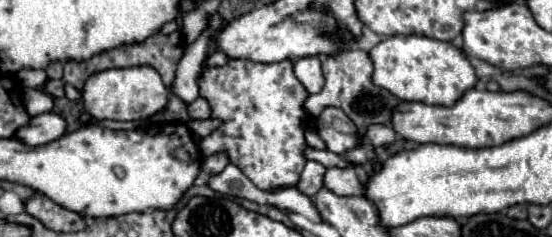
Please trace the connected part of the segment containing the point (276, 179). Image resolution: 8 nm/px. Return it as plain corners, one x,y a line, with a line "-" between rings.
229,59
223,67
203,67
199,73
199,95
209,101
211,117
219,119
221,125
207,137
201,139
201,157
207,159
213,153
225,153
233,165
237,165
259,189
275,189
275,187
293,187
297,185
301,171
307,163
305,151
309,149
305,141
305,133
313,129
311,115
303,103
307,101
307,89
293,73
293,59
285,59
279,63
255,63
245,59

